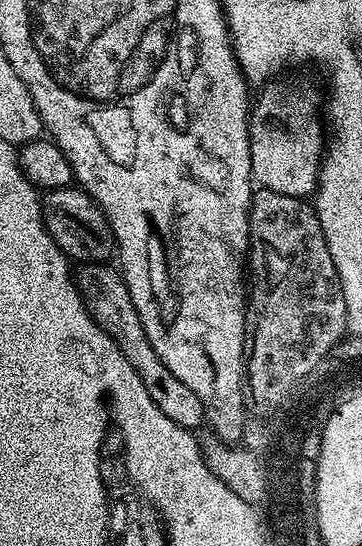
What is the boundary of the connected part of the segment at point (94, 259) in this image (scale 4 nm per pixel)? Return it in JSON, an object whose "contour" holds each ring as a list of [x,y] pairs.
{"contour":[[[80,187],[48,190],[41,202],[41,220],[51,239],[55,239],[66,257],[74,262],[105,263],[110,260],[109,256],[114,256],[115,242],[109,221],[93,201],[92,195]]]}

